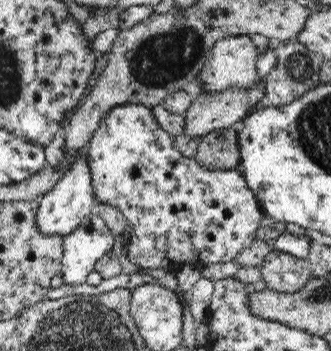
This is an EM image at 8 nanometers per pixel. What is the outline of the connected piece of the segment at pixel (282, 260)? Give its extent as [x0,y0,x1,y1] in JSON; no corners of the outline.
[262,249,313,293]

